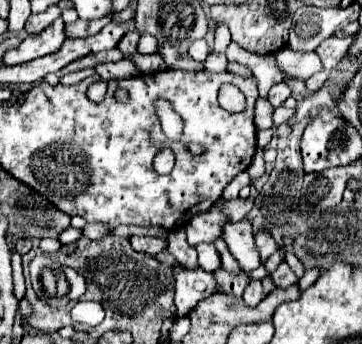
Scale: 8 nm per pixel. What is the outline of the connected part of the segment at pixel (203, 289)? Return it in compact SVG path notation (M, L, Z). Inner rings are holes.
M175 264L175 280L177 280L175 282L177 318L189 316L201 300L219 292L215 276L211 272L201 270L201 268L185 270L179 264Z

